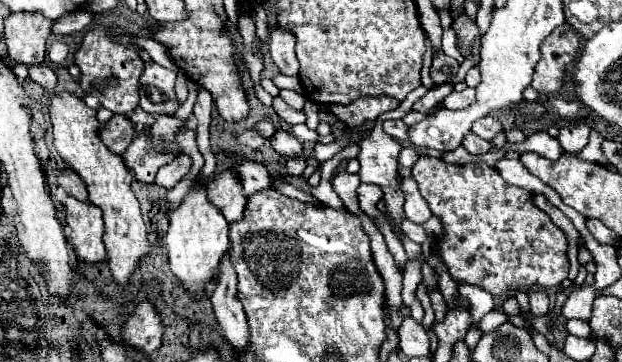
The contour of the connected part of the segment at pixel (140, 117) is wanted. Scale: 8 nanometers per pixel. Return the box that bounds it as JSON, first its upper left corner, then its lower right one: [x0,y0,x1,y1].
[129,107,155,127]

